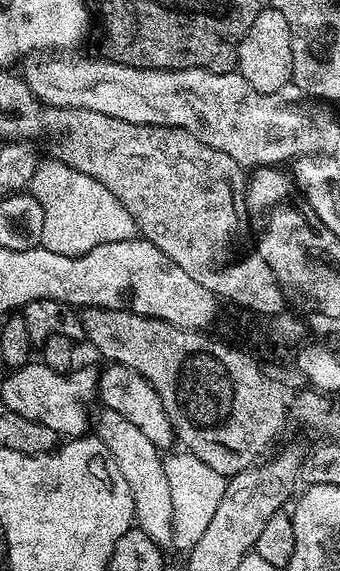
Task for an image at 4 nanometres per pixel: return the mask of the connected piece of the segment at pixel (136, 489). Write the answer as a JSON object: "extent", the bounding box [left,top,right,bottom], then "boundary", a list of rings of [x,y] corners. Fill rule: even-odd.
{"extent":[96,407,174,546],"boundary":[[[105,407],[100,411],[99,417],[98,414],[96,417],[96,436],[107,447],[109,456],[115,461],[119,473],[131,492],[131,497],[134,499],[134,521],[137,528],[140,528],[146,535],[150,535],[150,539],[154,539],[156,545],[171,546],[174,535],[172,498],[163,467],[164,457],[161,450],[137,426],[117,411]]]}

